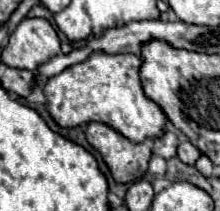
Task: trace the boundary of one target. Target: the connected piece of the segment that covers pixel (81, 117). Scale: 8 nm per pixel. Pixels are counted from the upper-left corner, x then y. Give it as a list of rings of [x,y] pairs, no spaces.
[[[91,53],[87,61],[67,67],[63,73],[51,77],[43,93],[47,97],[47,111],[59,127],[79,127],[91,121],[105,123],[125,135],[129,141],[141,143],[163,133],[167,123],[165,113],[143,95],[139,83],[141,59],[137,55],[105,55]]]

